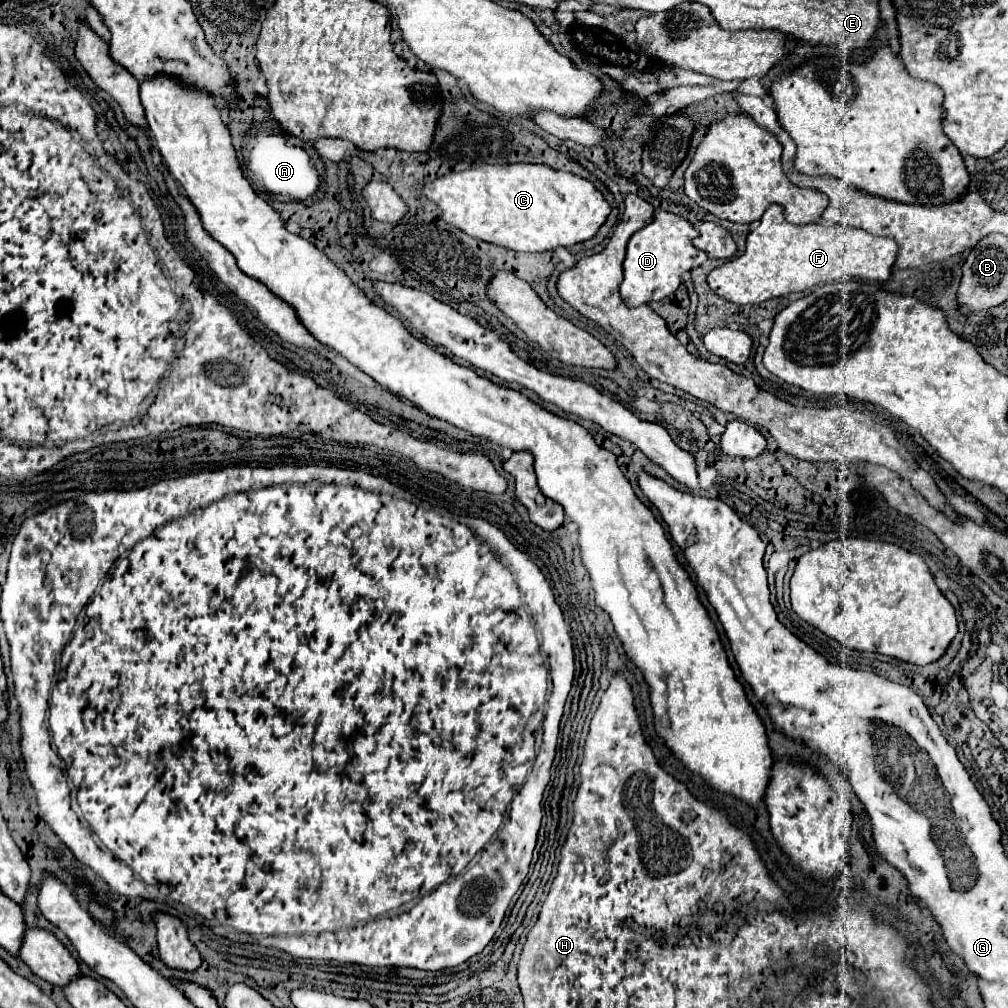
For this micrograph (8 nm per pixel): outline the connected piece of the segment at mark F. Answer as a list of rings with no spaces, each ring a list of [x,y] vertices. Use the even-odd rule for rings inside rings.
[[[769,205],[759,219],[759,225],[747,235],[745,253],[715,267],[709,273],[707,283],[729,303],[757,305],[767,299],[799,293],[819,283],[839,279],[885,281],[891,275],[895,255],[897,245],[889,237],[875,237],[863,229],[847,225],[793,225],[785,219],[783,207]]]

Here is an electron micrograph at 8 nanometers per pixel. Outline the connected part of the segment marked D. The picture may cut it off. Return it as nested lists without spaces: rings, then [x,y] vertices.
[[[657,209],[653,223],[643,227],[643,231],[637,231],[627,245],[627,257],[623,263],[625,279],[621,283],[621,297],[629,307],[639,307],[651,301],[663,301],[669,297],[679,285],[681,275],[685,271],[691,271],[697,265],[703,265],[709,257],[705,251],[699,251],[693,247],[697,231],[681,219],[679,215],[667,213]]]

